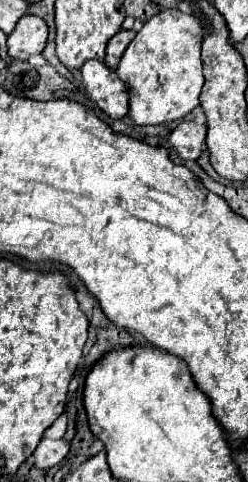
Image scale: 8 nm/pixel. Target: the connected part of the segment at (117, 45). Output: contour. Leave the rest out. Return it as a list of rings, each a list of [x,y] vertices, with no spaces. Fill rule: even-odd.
[[[119,31],[119,33],[109,41],[107,57],[105,57],[105,65],[107,65],[107,67],[117,69],[119,59],[123,57],[123,53],[125,53],[125,49],[129,47],[129,43],[133,41],[133,37],[135,37],[135,31]]]

